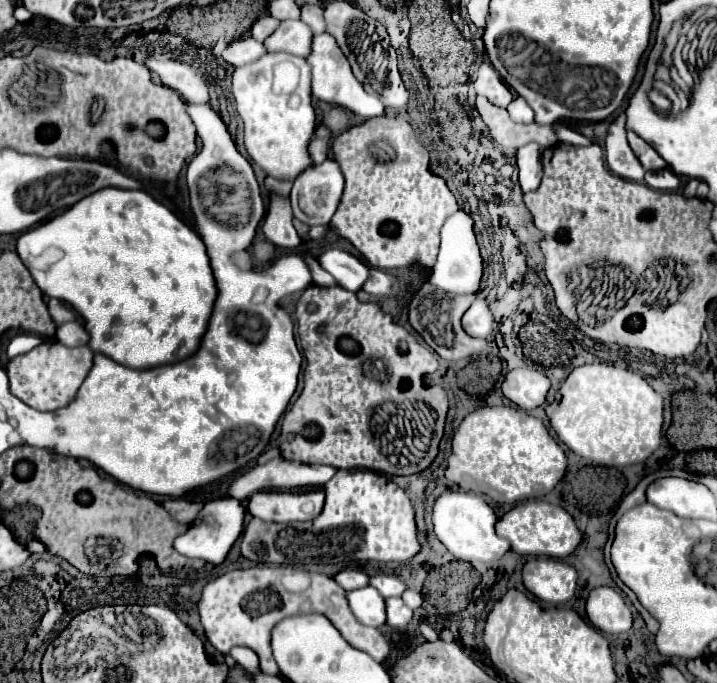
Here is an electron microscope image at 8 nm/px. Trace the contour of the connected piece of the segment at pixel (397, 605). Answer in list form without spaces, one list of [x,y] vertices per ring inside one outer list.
[[[388,597],[386,599],[386,625],[392,629],[402,629],[410,623],[412,611],[404,605],[400,597]]]

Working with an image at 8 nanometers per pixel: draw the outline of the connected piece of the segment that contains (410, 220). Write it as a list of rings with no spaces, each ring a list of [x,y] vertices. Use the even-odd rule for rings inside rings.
[[[382,115],[376,119],[366,119],[360,125],[350,127],[332,141],[334,161],[340,165],[346,185],[344,195],[338,203],[338,209],[330,221],[330,227],[344,239],[348,239],[372,267],[396,269],[420,263],[430,269],[436,263],[440,227],[444,221],[458,211],[458,203],[446,181],[430,171],[430,155],[414,137],[414,129],[402,117]],[[392,225],[394,231],[386,233],[386,227]]]

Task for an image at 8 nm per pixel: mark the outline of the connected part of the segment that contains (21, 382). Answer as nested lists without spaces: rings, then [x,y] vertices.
[[[44,341],[32,351],[18,355],[8,361],[6,371],[10,377],[10,391],[26,405],[40,409],[40,411],[56,411],[64,405],[68,405],[82,381],[86,379],[88,371],[92,369],[92,349],[90,347],[66,347],[58,341]]]

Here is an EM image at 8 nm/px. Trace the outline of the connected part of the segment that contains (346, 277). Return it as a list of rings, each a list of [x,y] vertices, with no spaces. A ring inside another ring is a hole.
[[[331,248],[320,255],[320,265],[338,281],[340,287],[348,291],[360,291],[364,281],[370,275],[368,265],[364,265],[358,257],[346,253],[342,249]]]

